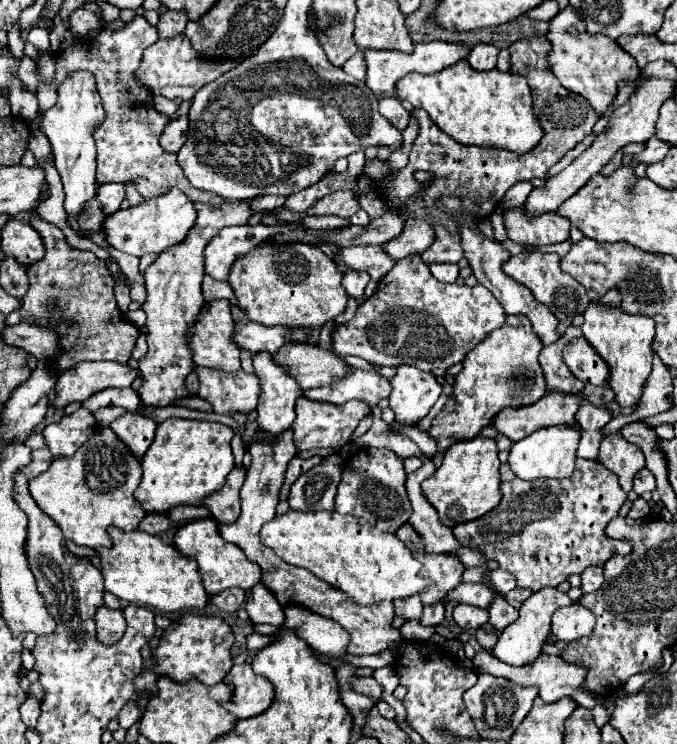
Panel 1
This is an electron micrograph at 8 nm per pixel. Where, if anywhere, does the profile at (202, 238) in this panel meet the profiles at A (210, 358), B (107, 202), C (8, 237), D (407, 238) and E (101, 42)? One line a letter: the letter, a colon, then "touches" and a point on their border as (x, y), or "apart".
A: touches (191, 339)
B: apart
C: apart
D: apart
E: touches (210, 204)

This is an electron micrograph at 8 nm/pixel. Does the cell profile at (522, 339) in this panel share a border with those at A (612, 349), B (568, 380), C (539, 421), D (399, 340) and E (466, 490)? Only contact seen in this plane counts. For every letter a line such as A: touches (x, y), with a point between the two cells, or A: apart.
A: apart
B: touches (541, 367)
C: touches (516, 407)
D: touches (484, 338)
E: touches (460, 440)

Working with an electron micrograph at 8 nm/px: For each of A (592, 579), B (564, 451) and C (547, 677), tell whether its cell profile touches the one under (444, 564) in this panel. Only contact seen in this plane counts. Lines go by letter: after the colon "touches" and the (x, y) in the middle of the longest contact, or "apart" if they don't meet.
A: apart
B: apart
C: apart

